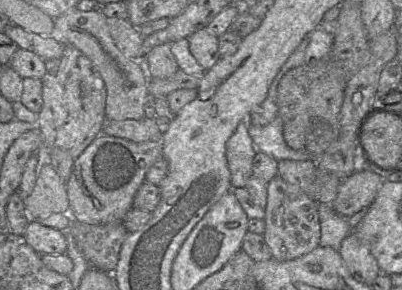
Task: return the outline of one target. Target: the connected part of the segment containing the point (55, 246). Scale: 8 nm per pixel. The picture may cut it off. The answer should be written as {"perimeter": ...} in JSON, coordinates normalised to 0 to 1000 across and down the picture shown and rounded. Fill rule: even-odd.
{"perimeter":[[[75,759],[55,828],[100,879],[147,879],[167,866],[157,797],[109,779],[92,759]]]}

